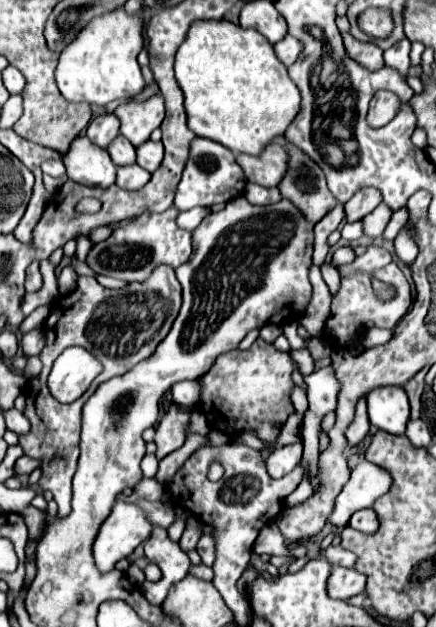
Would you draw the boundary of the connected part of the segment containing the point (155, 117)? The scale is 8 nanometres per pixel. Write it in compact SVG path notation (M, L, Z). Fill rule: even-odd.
M150 96L148 100L128 100L120 104L114 114L120 120L120 134L126 136L132 146L140 146L146 142L152 134L162 124L164 118L164 98Z

